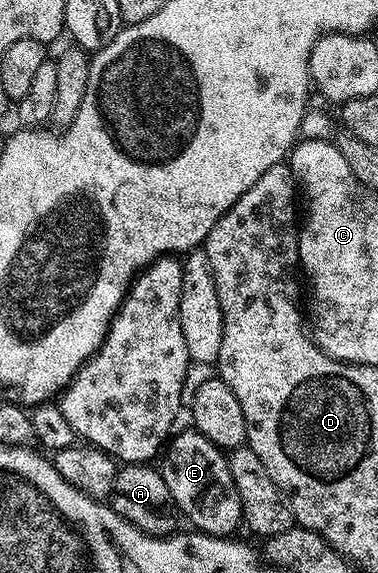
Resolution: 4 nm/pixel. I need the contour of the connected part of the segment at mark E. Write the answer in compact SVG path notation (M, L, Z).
M193 429L180 431L169 440L161 456L162 463L160 462L164 485L168 485L172 493L175 508L181 514L182 511L186 514L186 519L190 522L187 524L191 528L206 535L233 536L237 532L234 530L242 523L242 502L234 487L229 458L224 454L223 448L208 441L208 437L200 432Z

